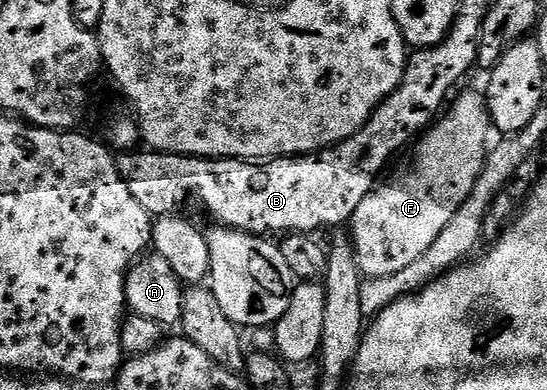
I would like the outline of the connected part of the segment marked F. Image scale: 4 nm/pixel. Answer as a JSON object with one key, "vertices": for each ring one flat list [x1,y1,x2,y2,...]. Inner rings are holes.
{"vertices":[[481,91,461,92,453,97,441,119,431,124,413,145,414,161,411,162,410,169,399,180,375,187,374,191,368,194,368,198,364,198,360,206,356,206,353,218,348,221,348,235,354,243,356,266,363,277,378,279,394,275,424,254,439,237,444,226,451,221,456,210,467,201,480,172,484,170,488,149,492,144,492,125,486,97]]}

